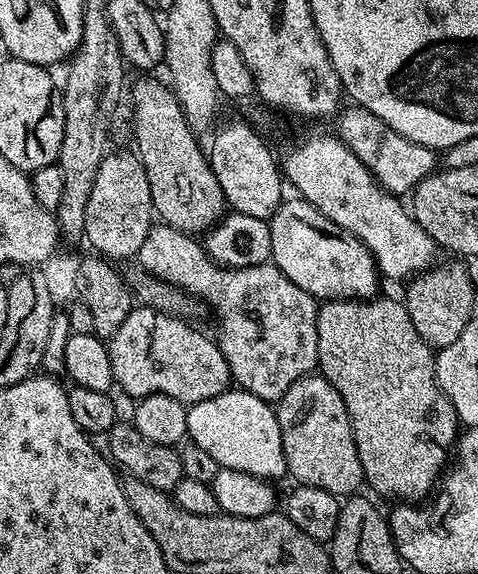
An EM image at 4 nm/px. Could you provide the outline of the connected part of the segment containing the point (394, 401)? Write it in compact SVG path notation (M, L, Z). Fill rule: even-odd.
M383 296L354 301L323 301L319 305L317 369L345 403L364 482L368 486L371 484L383 497L395 496L403 503L419 503L436 488L441 474L448 468L449 449L443 445L451 447L456 444L461 422L455 416L453 403L449 403L435 378L436 354L432 346L417 335L417 327L413 327L409 319L406 304Z

